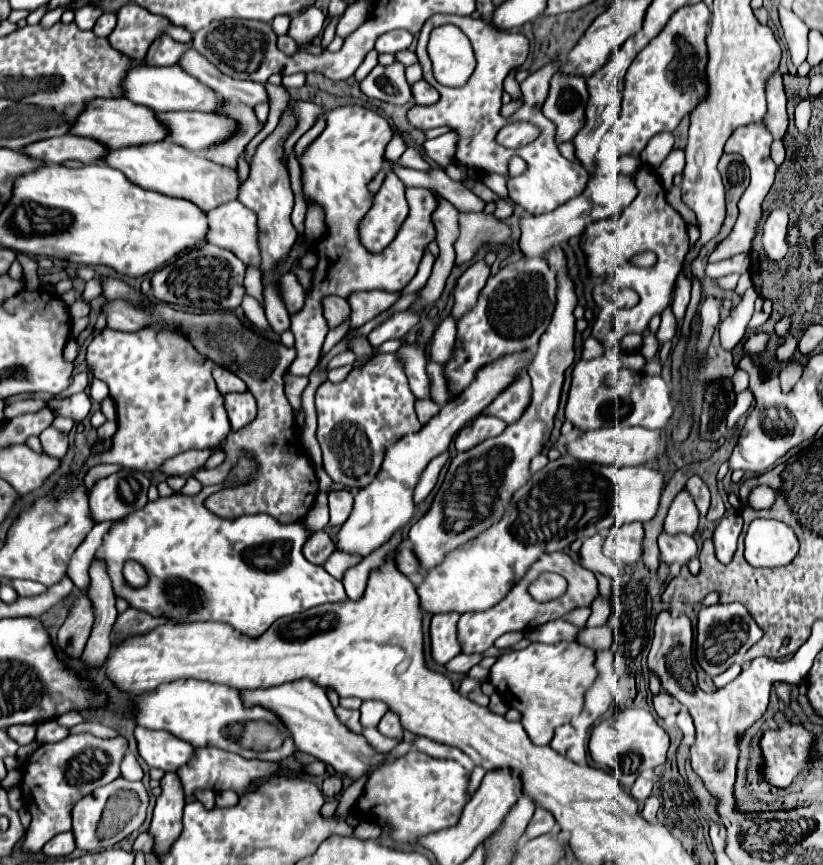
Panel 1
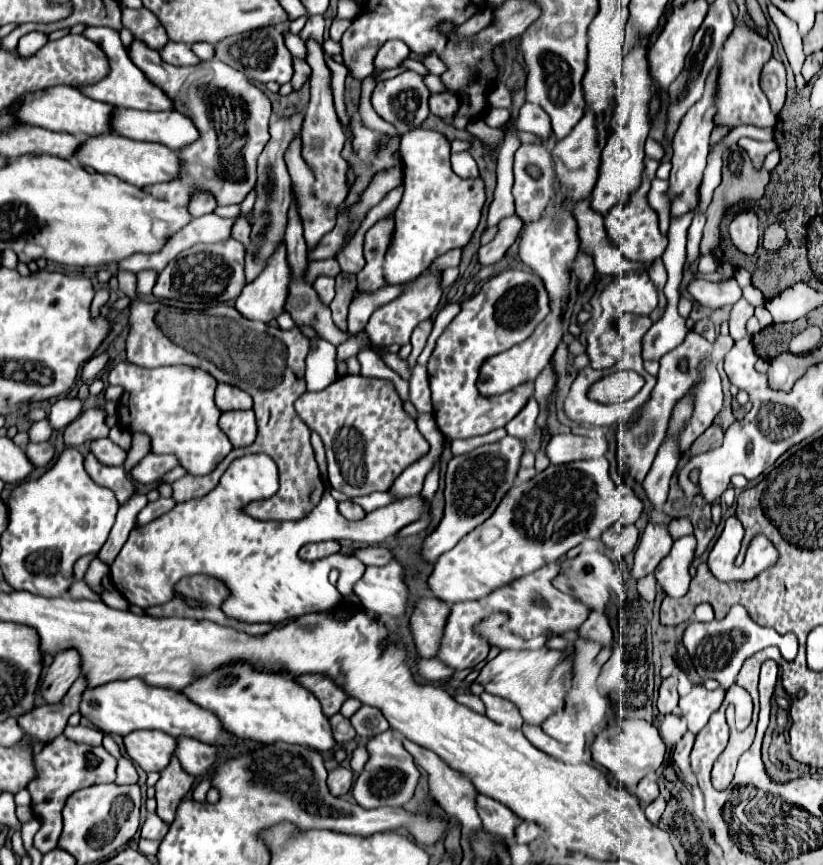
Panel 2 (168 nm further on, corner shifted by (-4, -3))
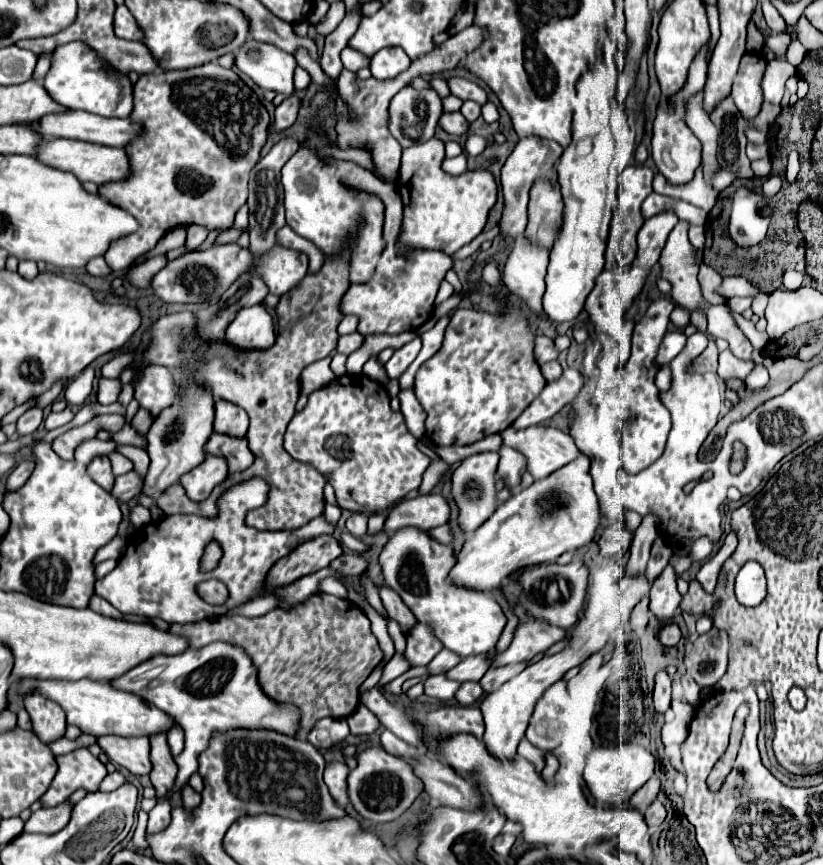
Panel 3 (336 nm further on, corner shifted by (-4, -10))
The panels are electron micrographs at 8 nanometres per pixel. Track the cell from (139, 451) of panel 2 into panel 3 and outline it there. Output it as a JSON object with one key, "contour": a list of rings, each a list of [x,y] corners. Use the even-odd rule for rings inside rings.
{"contour":[[[138,410],[134,420],[130,422],[130,426],[140,434],[140,436],[146,436],[148,430],[150,430],[150,424],[152,424],[152,416],[146,412],[146,410]]]}

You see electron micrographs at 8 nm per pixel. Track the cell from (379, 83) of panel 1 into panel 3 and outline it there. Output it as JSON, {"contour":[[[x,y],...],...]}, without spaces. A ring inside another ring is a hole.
{"contour":[[[402,88],[388,108],[388,130],[400,142],[402,148],[426,142],[434,136],[438,118],[442,114],[442,102],[436,90]]]}

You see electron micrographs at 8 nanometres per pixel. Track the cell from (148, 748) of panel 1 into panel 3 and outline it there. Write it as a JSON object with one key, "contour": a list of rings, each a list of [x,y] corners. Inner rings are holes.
{"contour":[[[104,736],[98,738],[102,752],[118,766],[124,766],[136,776],[150,774],[150,740],[142,738],[120,738],[120,736]]]}

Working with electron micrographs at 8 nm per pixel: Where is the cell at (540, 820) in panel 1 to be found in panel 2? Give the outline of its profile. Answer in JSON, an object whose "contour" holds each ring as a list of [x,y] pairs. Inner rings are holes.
{"contour":[[[522,823],[518,829],[516,829],[516,843],[530,843],[534,841],[536,837],[540,837],[540,827],[534,825],[534,823]]]}

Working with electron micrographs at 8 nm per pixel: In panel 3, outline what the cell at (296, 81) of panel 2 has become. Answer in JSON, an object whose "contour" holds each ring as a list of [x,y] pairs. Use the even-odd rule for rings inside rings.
{"contour":[[[296,94],[288,96],[278,108],[276,108],[276,116],[274,116],[274,128],[276,130],[286,130],[288,126],[294,124],[296,116],[298,116],[298,108],[300,108],[300,100]]]}

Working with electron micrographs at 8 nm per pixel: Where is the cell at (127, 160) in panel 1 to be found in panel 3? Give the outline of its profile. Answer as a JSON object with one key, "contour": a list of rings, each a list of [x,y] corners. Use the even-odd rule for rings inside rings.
{"contour":[[[56,138],[50,142],[44,142],[36,154],[36,158],[52,168],[58,170],[68,170],[76,174],[82,182],[94,182],[98,186],[108,184],[108,182],[122,182],[132,176],[132,166],[126,150],[114,148],[114,146],[102,146],[102,144],[92,144],[92,142],[82,142],[82,140],[70,140],[70,138]]]}

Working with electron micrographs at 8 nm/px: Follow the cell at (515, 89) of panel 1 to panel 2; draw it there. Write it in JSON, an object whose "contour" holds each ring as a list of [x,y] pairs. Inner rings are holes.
{"contour":[[[512,125],[508,131],[504,145],[498,153],[498,185],[494,191],[494,201],[488,209],[488,225],[496,225],[498,219],[512,215],[514,213],[514,199],[512,199],[512,163],[514,163],[514,153],[520,147],[518,139],[518,129]]]}

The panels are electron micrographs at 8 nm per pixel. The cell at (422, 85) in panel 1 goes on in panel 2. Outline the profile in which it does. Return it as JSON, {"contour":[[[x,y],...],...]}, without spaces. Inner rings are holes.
{"contour":[[[436,93],[430,97],[430,111],[442,119],[452,119],[456,115],[456,111],[460,109],[460,99],[458,95],[450,95],[450,93]]]}

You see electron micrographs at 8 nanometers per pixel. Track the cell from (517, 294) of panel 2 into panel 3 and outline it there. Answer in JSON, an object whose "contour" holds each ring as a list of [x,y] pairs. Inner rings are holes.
{"contour":[[[502,300],[498,312],[476,312],[474,308],[454,310],[440,350],[420,366],[414,380],[416,396],[428,414],[426,436],[436,446],[466,446],[506,430],[544,390],[546,380],[534,356],[530,314],[532,312],[528,308],[522,308],[512,300]]]}

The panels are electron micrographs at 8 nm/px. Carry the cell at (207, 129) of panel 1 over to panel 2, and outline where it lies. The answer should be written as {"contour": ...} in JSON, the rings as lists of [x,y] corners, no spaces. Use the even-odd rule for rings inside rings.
{"contour":[[[116,109],[112,117],[112,131],[134,141],[164,143],[176,151],[198,139],[198,131],[192,121],[178,111]]]}

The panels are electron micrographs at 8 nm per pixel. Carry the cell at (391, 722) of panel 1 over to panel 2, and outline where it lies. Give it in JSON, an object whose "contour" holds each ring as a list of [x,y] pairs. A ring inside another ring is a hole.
{"contour":[[[388,729],[380,735],[372,737],[366,743],[366,751],[368,751],[368,763],[364,765],[364,769],[360,771],[360,775],[356,777],[354,787],[352,787],[352,795],[354,795],[356,803],[364,809],[406,805],[416,791],[420,771],[418,771],[412,755],[408,755],[408,751],[404,751],[396,733],[392,729]]]}

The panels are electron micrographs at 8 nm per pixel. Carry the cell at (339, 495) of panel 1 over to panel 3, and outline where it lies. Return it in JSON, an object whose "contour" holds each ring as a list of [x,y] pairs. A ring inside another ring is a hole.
{"contour":[[[356,512],[346,520],[346,528],[350,534],[354,534],[356,538],[362,538],[366,534],[366,524],[368,524],[368,516]]]}

